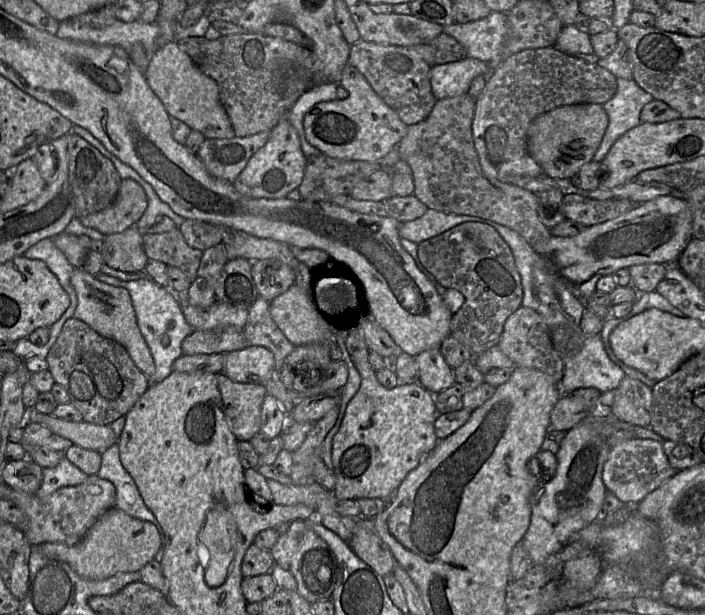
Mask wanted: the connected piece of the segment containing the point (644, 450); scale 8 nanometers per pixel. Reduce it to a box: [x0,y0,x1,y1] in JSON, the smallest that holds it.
[602,439,676,506]

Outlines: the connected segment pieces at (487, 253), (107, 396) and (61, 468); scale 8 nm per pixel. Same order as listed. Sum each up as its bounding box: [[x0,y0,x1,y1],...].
[[418,222,523,354],[45,316,149,424],[36,455,88,498]]

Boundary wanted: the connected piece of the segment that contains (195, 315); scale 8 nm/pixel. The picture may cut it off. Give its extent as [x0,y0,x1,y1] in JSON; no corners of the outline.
[180,293,249,330]

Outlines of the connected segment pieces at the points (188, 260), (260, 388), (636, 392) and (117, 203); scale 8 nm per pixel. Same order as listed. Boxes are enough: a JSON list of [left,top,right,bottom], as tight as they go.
[[143,227,203,283],[217,372,265,441],[612,376,652,428],[81,178,147,235]]

